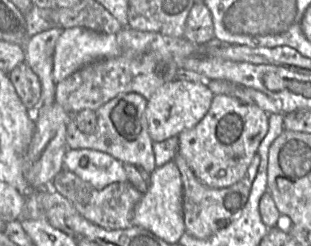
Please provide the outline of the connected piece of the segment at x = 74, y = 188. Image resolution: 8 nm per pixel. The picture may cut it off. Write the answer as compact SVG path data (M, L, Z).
M64 168L53 178L51 187L64 196L85 219L109 230L126 229L133 226L134 208L142 197L142 193L128 181L112 183L97 190Z

